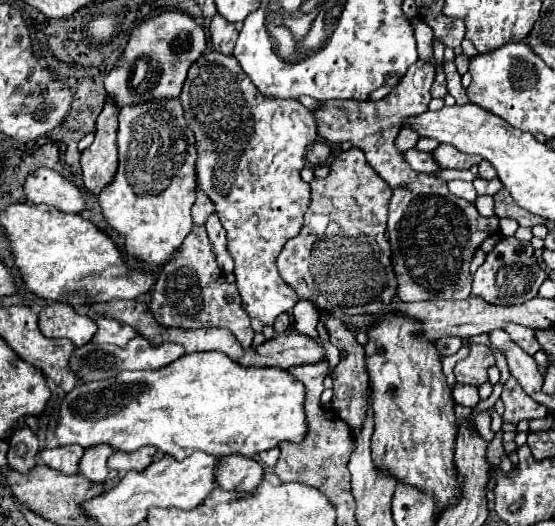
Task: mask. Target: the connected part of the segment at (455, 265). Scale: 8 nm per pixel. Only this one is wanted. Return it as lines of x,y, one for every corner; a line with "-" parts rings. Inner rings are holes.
417,61
415,65
411,65
411,69
407,71
407,75
399,81
399,85
391,91
391,95
389,97
385,97
385,99
381,99
381,101
339,101
339,99
327,99
327,101
323,101
323,103
319,103
319,107
317,109
313,109
313,117
315,117
315,121
317,121
317,133
319,133
319,137
323,137
325,141
329,141
329,143
343,143
343,141
351,141
355,147
359,147
363,153
365,153
365,159
367,159
367,163
389,183
389,187
393,187
393,197
391,197
391,203
389,203
389,221
387,221
387,239
389,239
389,243
391,243
391,251
393,251
393,267
395,267
395,275
397,275
397,281
399,281
399,287
397,287
397,295
401,297
401,301
437,301
437,299
467,299
469,295
471,295
471,273
469,273
469,263
471,263
471,259
473,259
473,255
475,255
475,251
481,247
481,243
487,239
487,237
491,237
491,235
495,235
495,233
499,233
499,217
497,215
493,215
491,219
485,219
485,217
481,217
479,215
479,211
475,209
475,205
473,203
469,203
469,201
465,201
465,199
459,199
459,197
455,197
449,189
447,189
447,183
443,181
443,179
439,179
439,177
435,177
435,175
427,175
427,173
417,173
417,171
413,171
407,163
405,163
405,159
403,159
403,153
395,147
395,139
397,139
397,135
399,135
399,129
401,129
401,121
403,119
407,119
407,117
413,117
413,115
421,115
421,113
425,113
429,107
429,101
431,101
431,93
429,93
429,89
431,89
431,83
433,83
433,77
435,77
435,67
431,65
431,63
427,63
427,61

